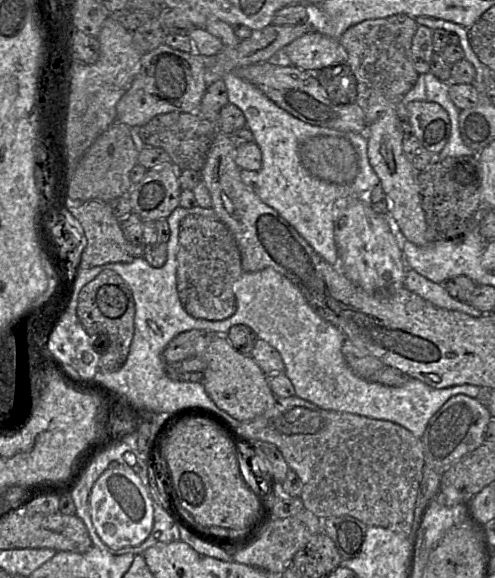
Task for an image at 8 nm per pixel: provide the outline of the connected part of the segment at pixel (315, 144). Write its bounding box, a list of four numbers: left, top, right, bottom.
[223,73,380,266]

